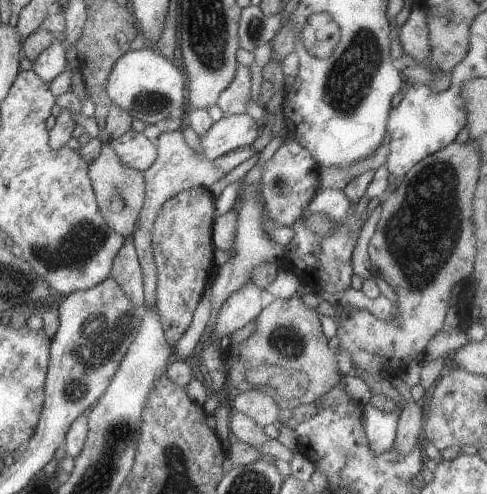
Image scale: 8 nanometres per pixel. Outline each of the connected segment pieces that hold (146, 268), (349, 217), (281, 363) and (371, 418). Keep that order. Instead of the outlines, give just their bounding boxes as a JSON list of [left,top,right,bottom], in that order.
[[131,129,223,308],[283,189,369,294],[221,295,342,409],[362,403,401,456]]

